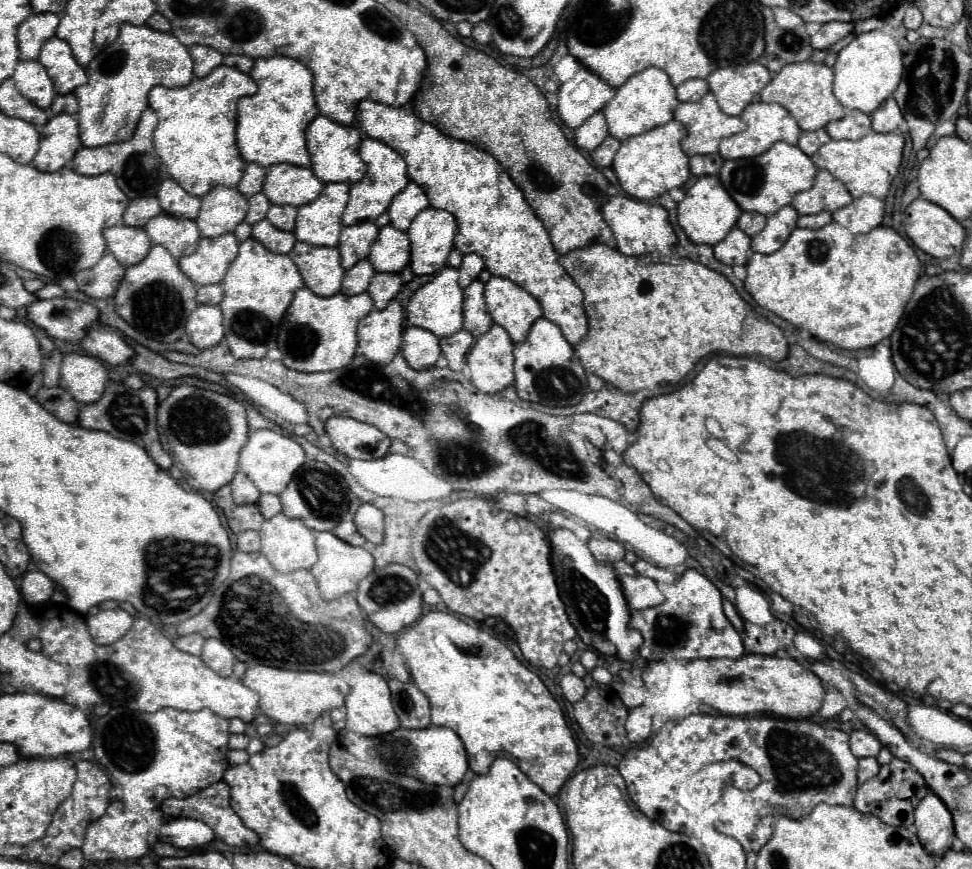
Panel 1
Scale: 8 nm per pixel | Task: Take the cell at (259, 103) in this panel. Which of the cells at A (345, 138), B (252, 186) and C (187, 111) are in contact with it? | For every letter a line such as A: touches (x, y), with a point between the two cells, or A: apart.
A: touches (305, 139)
B: touches (257, 163)
C: touches (236, 116)

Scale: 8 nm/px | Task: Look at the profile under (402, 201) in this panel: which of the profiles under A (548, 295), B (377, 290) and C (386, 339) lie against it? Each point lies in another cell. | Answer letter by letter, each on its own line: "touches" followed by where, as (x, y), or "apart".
A: touches (425, 194)
B: apart
C: apart

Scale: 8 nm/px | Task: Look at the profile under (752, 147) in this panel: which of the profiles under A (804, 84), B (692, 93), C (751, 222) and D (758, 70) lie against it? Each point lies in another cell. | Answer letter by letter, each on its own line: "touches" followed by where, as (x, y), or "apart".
A: touches (784, 108)
B: apart
C: apart
D: touches (744, 108)

